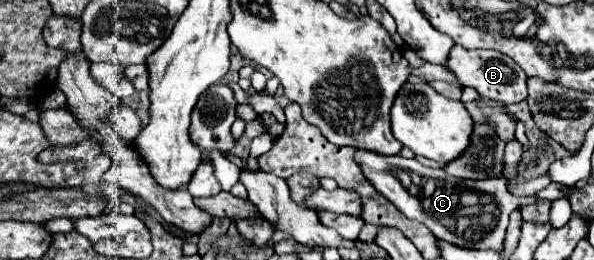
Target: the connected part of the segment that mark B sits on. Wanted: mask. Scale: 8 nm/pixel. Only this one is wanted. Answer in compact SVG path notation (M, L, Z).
M457 44L449 56L449 68L453 70L453 74L459 78L459 82L463 86L475 88L483 98L503 102L505 106L523 102L527 98L525 72L521 72L521 68L509 56L505 56L497 50L467 50Z

